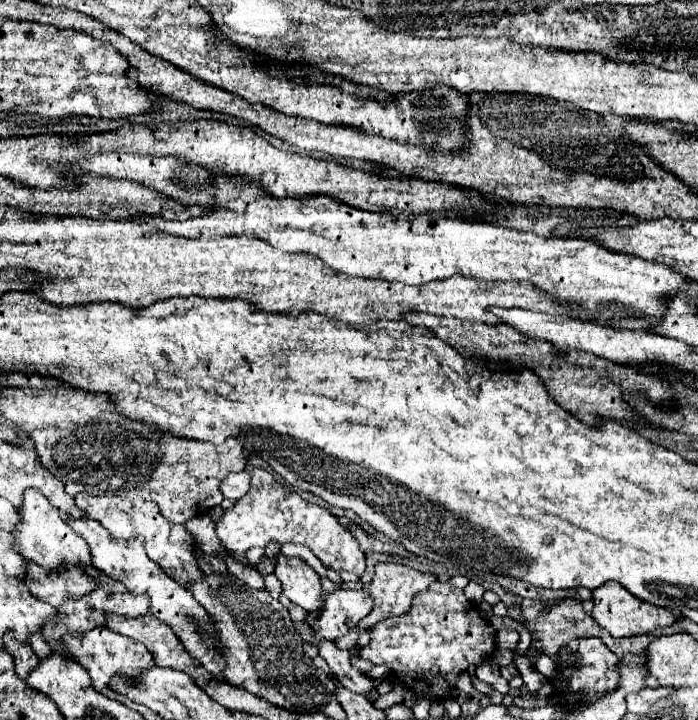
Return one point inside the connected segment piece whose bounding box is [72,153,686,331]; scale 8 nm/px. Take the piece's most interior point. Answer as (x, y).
(622, 290)

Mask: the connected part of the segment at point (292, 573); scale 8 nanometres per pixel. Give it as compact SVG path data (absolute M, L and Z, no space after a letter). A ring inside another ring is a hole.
M278 555L278 565L276 565L274 573L284 587L284 595L292 603L300 605L308 613L318 611L322 607L322 603L320 603L320 599L322 599L320 577L304 561Z

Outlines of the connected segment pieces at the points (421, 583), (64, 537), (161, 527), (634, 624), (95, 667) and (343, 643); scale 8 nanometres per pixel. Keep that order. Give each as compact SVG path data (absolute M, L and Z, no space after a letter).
M378 563L376 565L376 573L374 573L374 579L368 587L368 593L370 597L374 599L374 607L370 611L370 615L366 615L358 627L362 631L374 627L376 623L380 623L382 619L388 619L388 617L394 617L394 615L402 615L410 609L410 603L414 599L416 593L420 591L426 591L430 587L430 583L436 581L436 575L428 575L428 573L420 573L416 569L410 569L406 565L400 565L400 563Z
M30 489L24 493L24 505L20 511L20 519L22 521L14 531L14 539L16 539L18 551L26 559L50 571L62 571L68 567L90 567L90 549L86 541L80 535L74 535L70 525L62 519L62 513L56 507L52 507L40 491Z
M78 493L76 505L86 513L88 519L98 521L112 537L118 539L130 539L130 537L142 537L148 543L148 555L158 563L166 575L176 579L180 585L188 587L194 581L202 581L204 573L198 567L196 561L196 549L194 549L194 537L186 531L184 525L174 525L170 519L166 519L156 503L148 503L144 499L124 499L124 497L94 497L94 495L82 495Z
M606 583L606 587L598 587L598 591L594 593L592 617L612 637L644 635L644 633L652 633L658 627L670 627L676 623L676 617L670 611L662 611L662 607L650 607L648 603L634 599L634 595L630 595L630 591L626 591L620 583Z
M96 627L94 631L88 631L84 635L84 639L74 639L74 635L70 635L70 639L66 639L64 643L68 647L68 653L74 655L78 659L78 663L90 673L92 681L94 681L94 689L108 695L108 697L114 697L114 699L120 699L122 703L126 703L126 697L112 691L110 689L110 681L114 677L128 677L128 679L136 679L142 671L154 667L154 659L152 659L152 653L138 641L134 639L126 639L124 635L118 635L114 631L110 631L108 627Z
M354 627L346 637L342 637L342 639L336 639L334 643L336 643L336 647L338 649L350 649L350 647L354 647L356 645L356 641L358 641L358 637L360 637L360 629L358 627Z

